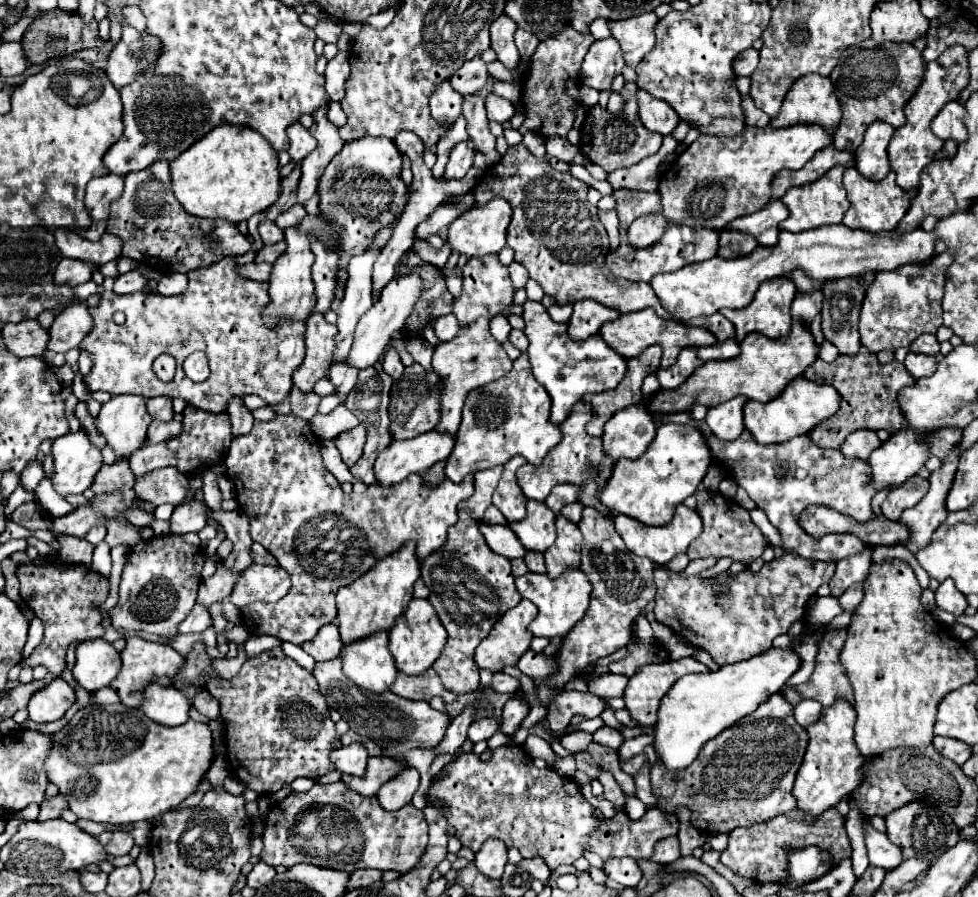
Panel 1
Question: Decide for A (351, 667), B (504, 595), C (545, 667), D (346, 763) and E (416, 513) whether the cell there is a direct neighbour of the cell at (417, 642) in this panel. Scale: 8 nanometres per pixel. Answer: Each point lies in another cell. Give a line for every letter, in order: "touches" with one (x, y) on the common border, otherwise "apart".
A: touches (391, 652)
B: touches (442, 626)
C: apart
D: apart
E: apart

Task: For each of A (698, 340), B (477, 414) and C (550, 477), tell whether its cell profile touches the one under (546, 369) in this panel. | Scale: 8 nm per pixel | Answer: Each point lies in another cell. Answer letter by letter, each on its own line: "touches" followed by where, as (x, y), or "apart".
A: touches (610, 347)
B: touches (543, 387)
C: touches (569, 414)

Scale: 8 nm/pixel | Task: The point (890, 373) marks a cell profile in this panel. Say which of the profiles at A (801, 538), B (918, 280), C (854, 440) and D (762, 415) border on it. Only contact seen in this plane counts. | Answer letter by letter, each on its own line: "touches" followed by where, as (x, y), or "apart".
A: touches (821, 446)
B: touches (869, 349)
C: touches (857, 430)
D: touches (836, 392)

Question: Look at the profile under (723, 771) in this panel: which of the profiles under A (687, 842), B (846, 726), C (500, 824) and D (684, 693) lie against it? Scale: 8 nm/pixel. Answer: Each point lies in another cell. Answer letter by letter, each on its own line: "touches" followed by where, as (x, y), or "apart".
A: touches (690, 818)
B: touches (798, 768)
C: touches (665, 811)
D: touches (714, 736)

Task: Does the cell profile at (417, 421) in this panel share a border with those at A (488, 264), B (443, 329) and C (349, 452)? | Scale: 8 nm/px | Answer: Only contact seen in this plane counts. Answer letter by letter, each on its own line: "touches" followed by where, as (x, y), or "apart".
A: touches (438, 397)
B: apart
C: apart

